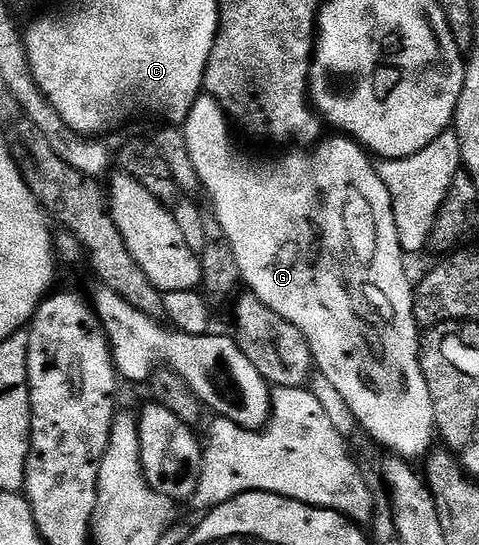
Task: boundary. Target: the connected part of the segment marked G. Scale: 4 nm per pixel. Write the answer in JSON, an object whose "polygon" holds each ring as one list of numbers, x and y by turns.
{"polygon":[[207,96,197,98,194,108,190,108,188,119,182,124,182,129,190,152,190,160,194,160,194,172,198,172,203,193,208,193,208,198,212,201,212,210,216,213,213,214,214,221,222,224,222,232,226,232,230,248,234,248,234,260,238,260,243,285,255,294,258,300,262,300,266,308,278,312,282,320,290,320,290,324,294,324,294,328,302,332,312,353,315,369,324,373,330,383,338,388,339,395,350,406,363,433,368,433,378,445,385,446,389,455,405,460,420,457,423,459,433,449,432,437,434,439,437,437,438,427,434,416,434,404,430,400,430,388,426,384,426,376,420,363,422,334,412,311,414,282,413,279,408,279,408,270,404,267,406,255,398,240,390,192,386,184,382,184,373,159,359,142,354,142,347,136,332,136,336,138,330,139,329,142,321,141,311,148,297,149,297,154,284,154,281,158,251,158,232,143,233,127,230,125,228,115,224,113,216,99]]}

